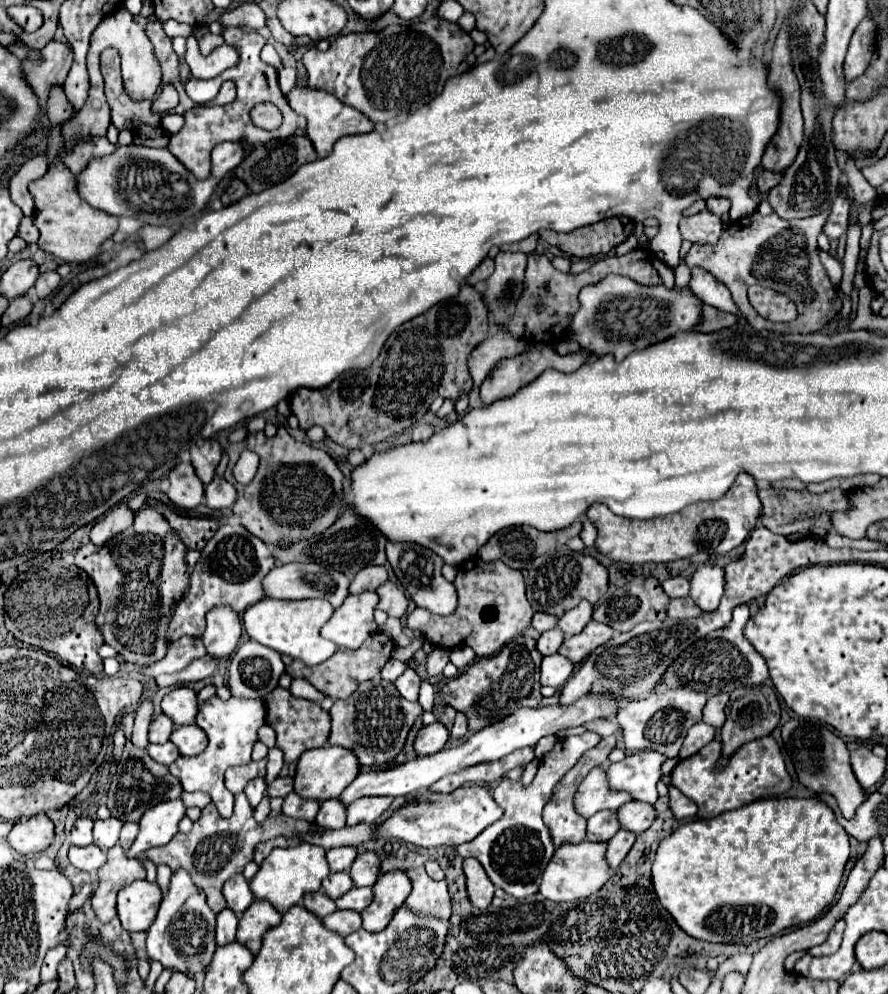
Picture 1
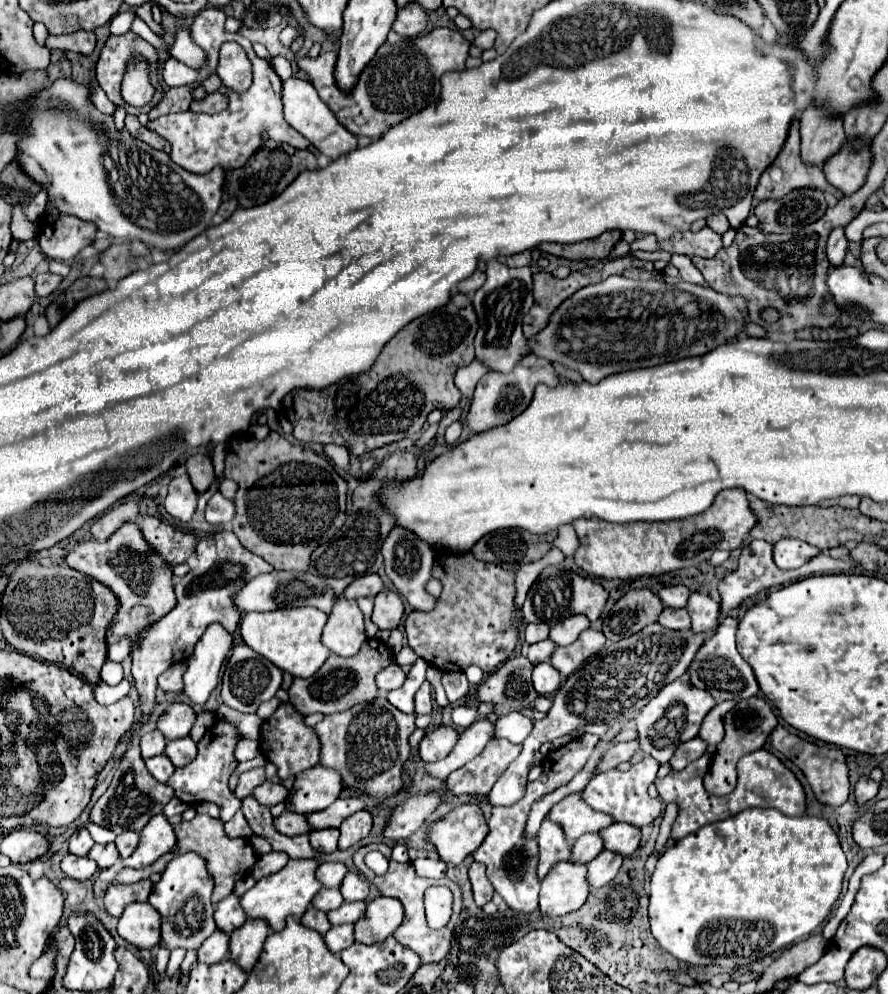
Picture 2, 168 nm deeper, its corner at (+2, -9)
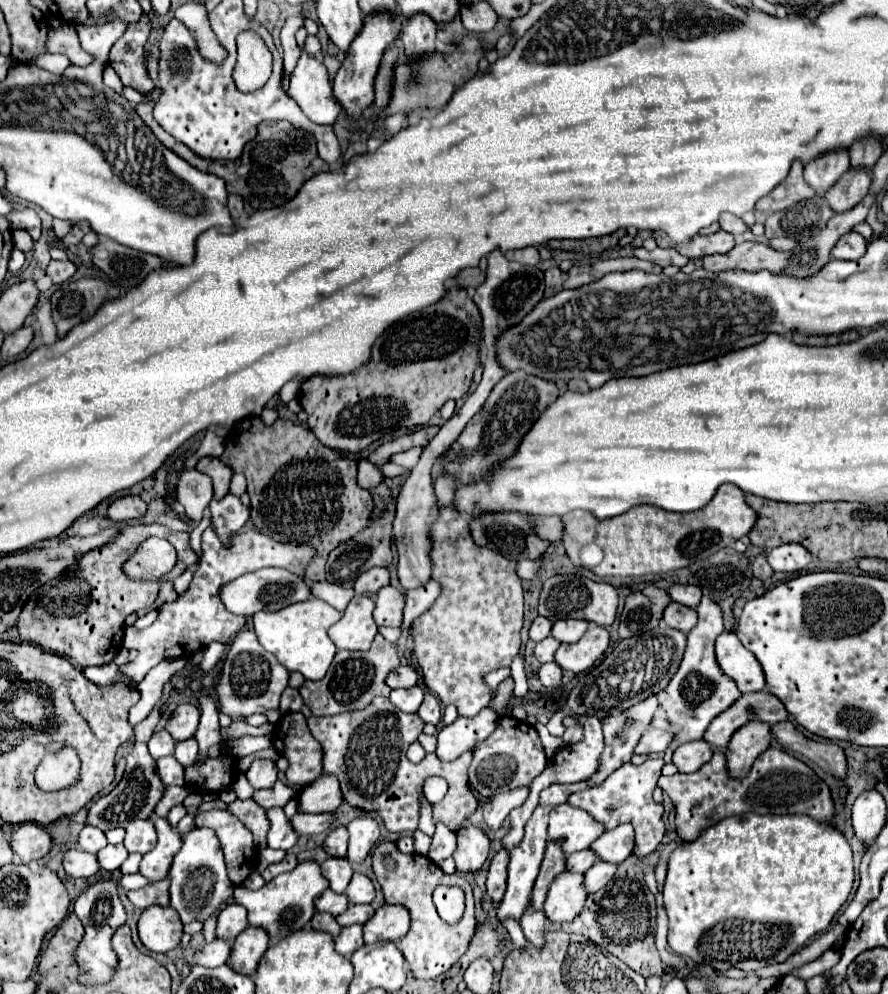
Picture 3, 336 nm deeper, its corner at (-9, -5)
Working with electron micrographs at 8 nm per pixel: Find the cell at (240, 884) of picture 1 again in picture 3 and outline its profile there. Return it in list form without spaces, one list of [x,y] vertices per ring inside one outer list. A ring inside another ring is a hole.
[[[228,904],[220,914],[218,914],[218,928],[216,928],[216,936],[224,938],[228,942],[234,942],[234,938],[248,928],[248,918],[244,908],[240,908],[240,904]]]

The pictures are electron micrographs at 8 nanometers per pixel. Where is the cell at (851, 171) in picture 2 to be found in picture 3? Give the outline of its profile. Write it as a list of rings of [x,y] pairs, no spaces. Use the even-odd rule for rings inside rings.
[[[848,168],[848,172],[826,192],[826,200],[834,212],[846,212],[854,208],[870,188],[870,174],[866,168]]]

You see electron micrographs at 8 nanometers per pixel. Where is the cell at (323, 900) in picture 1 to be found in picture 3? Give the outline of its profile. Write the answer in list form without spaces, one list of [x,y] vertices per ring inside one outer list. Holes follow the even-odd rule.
[[[316,912],[314,918],[312,918],[312,928],[314,930],[322,930],[322,932],[330,932],[332,936],[338,936],[340,934],[340,926],[336,922],[336,918],[332,914],[326,914],[326,912]]]

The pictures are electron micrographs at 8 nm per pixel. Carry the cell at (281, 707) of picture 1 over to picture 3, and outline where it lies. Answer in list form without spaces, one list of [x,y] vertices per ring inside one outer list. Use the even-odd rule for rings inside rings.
[[[288,712],[278,720],[272,732],[272,746],[288,760],[288,784],[304,788],[320,776],[324,750],[308,732],[302,712]]]

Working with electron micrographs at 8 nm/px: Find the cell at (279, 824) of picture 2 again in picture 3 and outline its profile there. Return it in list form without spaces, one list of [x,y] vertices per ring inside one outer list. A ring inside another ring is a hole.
[[[270,808],[268,818],[272,824],[270,832],[268,832],[268,846],[290,850],[296,844],[298,836],[296,836],[296,832],[292,832],[292,824],[288,824],[284,810],[282,808]]]

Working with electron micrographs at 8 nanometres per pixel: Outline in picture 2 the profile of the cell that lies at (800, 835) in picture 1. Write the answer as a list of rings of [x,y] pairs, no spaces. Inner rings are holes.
[[[751,808],[723,822],[707,824],[667,848],[651,876],[649,922],[655,940],[691,966],[745,966],[807,938],[841,895],[847,860],[825,818],[791,818],[779,810]]]

